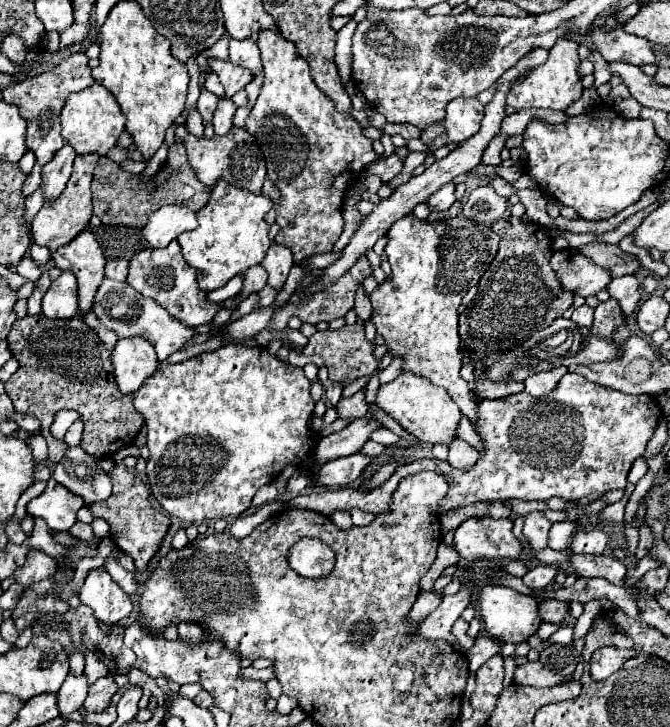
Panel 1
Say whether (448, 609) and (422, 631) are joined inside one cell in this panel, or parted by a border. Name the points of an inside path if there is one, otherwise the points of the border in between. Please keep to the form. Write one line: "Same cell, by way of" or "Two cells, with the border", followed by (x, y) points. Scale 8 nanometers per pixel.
Same cell, by way of (434, 618)

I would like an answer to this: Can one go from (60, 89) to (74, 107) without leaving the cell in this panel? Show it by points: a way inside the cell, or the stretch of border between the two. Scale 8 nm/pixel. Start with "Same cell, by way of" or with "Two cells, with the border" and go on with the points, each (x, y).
Two cells, with the border (64, 141), (61, 134), (61, 112), (66, 99), (71, 94), (82, 92), (85, 88), (89, 88), (96, 81)

